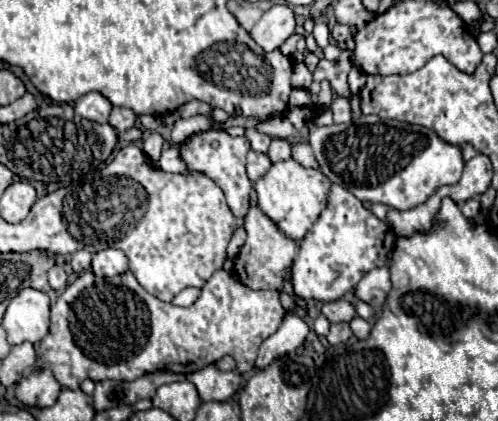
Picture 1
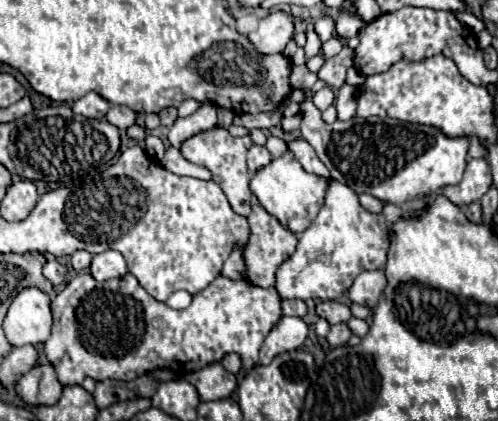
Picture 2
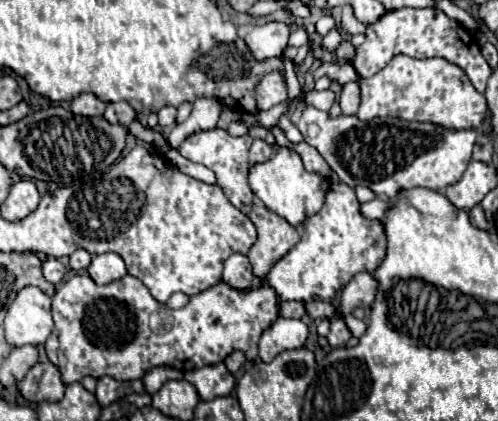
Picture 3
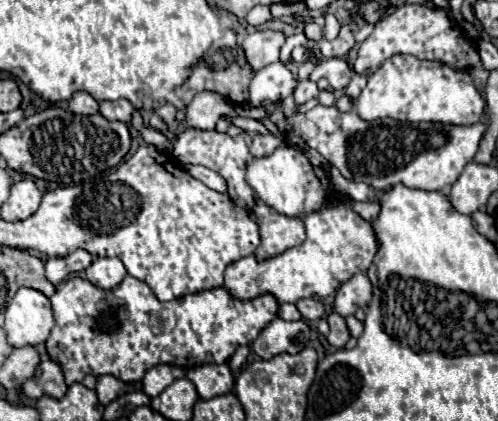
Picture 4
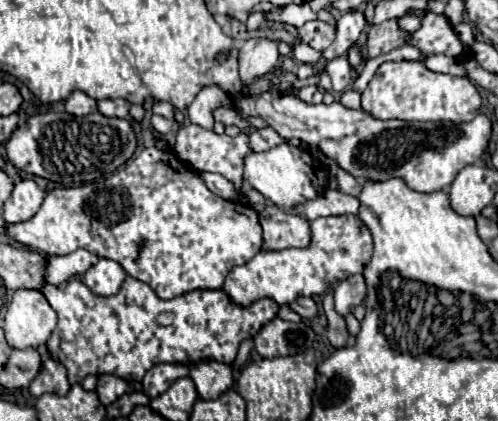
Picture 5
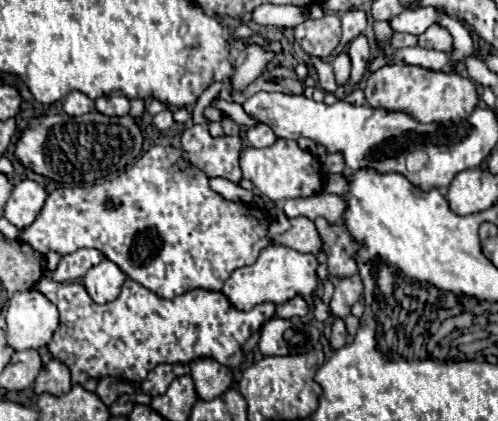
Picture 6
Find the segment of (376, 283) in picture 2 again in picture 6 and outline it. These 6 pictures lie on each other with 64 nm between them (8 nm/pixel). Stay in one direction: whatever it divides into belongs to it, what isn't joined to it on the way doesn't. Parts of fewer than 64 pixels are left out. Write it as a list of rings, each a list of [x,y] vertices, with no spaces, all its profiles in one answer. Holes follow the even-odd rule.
[[[354,274],[354,280],[352,278],[338,280],[336,288],[334,288],[332,302],[330,302],[332,314],[338,316],[338,318],[348,316],[352,304],[358,302],[360,298],[362,298],[362,280],[360,280],[358,274]]]

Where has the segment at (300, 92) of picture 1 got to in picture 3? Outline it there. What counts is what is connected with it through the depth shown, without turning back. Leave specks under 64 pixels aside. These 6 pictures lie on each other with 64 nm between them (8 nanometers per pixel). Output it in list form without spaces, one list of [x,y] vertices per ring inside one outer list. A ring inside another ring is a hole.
[[[306,106],[302,112],[302,120],[298,122],[298,130],[302,132],[304,140],[314,146],[320,156],[328,162],[328,166],[338,174],[338,178],[356,188],[356,186],[366,186],[374,194],[388,196],[390,200],[396,200],[396,196],[404,190],[412,188],[430,188],[436,192],[442,192],[446,186],[456,184],[460,176],[464,174],[464,168],[470,162],[472,156],[472,146],[476,142],[476,132],[474,130],[446,130],[436,124],[420,124],[420,122],[406,122],[398,118],[376,118],[370,122],[362,122],[358,116],[338,116],[338,118],[328,118],[326,112]]]

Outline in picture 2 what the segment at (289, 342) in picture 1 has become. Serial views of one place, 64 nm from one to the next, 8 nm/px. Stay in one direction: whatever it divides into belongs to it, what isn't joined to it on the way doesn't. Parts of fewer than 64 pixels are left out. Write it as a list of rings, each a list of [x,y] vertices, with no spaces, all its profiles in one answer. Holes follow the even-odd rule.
[[[282,316],[278,326],[266,336],[260,348],[260,364],[270,364],[274,356],[300,348],[306,336],[308,336],[308,326],[302,318]]]

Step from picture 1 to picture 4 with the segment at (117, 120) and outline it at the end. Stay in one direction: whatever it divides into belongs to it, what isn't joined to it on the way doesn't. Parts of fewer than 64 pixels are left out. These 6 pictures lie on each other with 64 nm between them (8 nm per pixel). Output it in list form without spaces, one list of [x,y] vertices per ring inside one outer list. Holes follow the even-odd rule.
[[[114,100],[114,102],[102,102],[100,104],[100,114],[106,120],[120,120],[120,122],[130,124],[132,112],[134,112],[134,106],[128,100]]]

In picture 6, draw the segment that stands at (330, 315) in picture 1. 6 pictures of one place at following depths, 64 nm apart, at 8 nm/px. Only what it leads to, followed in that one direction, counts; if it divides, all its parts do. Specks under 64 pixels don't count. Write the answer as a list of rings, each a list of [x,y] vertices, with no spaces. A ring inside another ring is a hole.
[[[296,296],[292,300],[288,300],[286,304],[280,304],[276,308],[276,316],[278,318],[292,318],[292,316],[306,316],[310,312],[310,304],[302,298],[302,296]]]

